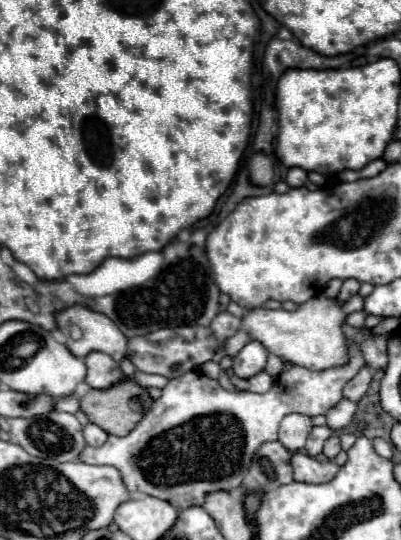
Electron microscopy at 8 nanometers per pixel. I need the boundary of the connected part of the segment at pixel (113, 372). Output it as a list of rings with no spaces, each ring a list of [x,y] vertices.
[[[90,352],[86,358],[86,378],[84,382],[90,386],[90,388],[110,388],[114,382],[122,380],[124,374],[120,372],[118,364],[108,356],[108,354],[102,354],[102,352]]]

